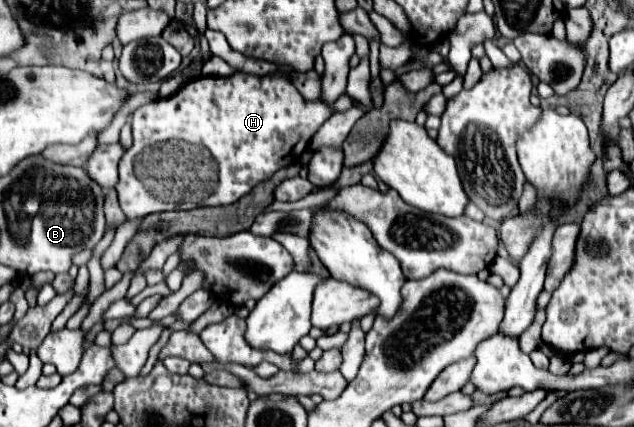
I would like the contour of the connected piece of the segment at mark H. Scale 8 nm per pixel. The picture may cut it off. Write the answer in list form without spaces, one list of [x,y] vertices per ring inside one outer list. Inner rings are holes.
[[[233,73],[229,77],[197,77],[191,79],[169,99],[157,99],[139,107],[131,115],[133,145],[119,163],[119,205],[127,219],[143,219],[151,213],[181,211],[195,207],[231,205],[247,195],[257,183],[269,179],[281,167],[297,161],[309,147],[315,131],[331,117],[325,103],[309,103],[293,87],[285,75],[247,75]],[[199,145],[209,151],[213,163],[203,159]]]

